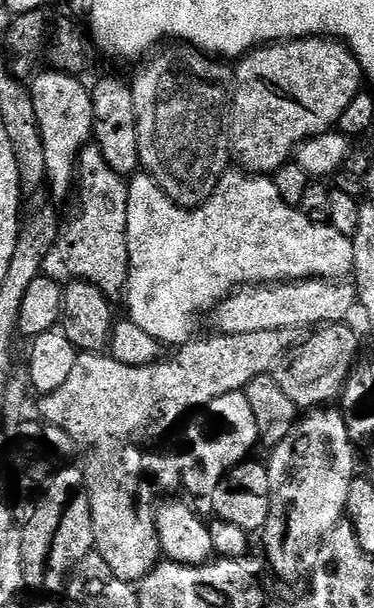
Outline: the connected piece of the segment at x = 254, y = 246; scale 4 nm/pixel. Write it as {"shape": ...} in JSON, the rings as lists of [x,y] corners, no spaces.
{"shape":[[[139,172],[129,179],[128,185],[128,260],[130,261],[130,271],[126,281],[124,299],[126,306],[130,309],[129,321],[136,324],[136,328],[144,328],[148,336],[155,338],[170,348],[185,346],[199,333],[198,321],[202,318],[202,313],[209,311],[218,305],[231,292],[239,289],[243,284],[269,284],[283,280],[301,280],[303,278],[329,278],[331,280],[342,280],[353,271],[354,268],[354,243],[351,239],[341,235],[331,224],[324,222],[313,222],[308,220],[308,216],[302,214],[299,207],[289,206],[284,202],[280,191],[276,188],[273,177],[255,176],[249,172],[228,172],[220,180],[216,192],[203,206],[197,208],[187,208],[177,206],[175,202],[161,190],[154,179],[145,172]]]}

